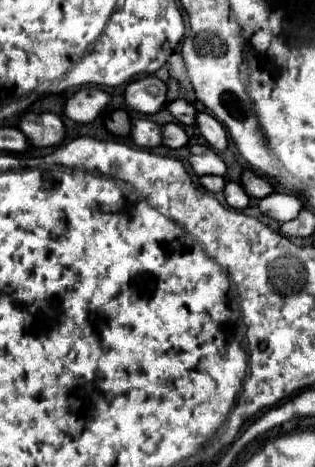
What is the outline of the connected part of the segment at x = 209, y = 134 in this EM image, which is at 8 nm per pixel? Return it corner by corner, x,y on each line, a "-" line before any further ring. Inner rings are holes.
199,112
197,114
197,128
201,132
201,136
207,140
207,144
219,152
223,152
229,146
229,138
227,138
227,130
223,128
221,122
217,122
211,114
207,112

